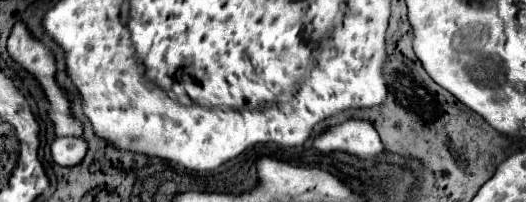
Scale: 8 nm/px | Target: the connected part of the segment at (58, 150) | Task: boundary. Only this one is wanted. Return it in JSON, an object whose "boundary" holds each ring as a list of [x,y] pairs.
{"boundary":[[[55,138],[51,144],[51,156],[59,166],[77,166],[87,154],[87,142],[83,138]]]}

